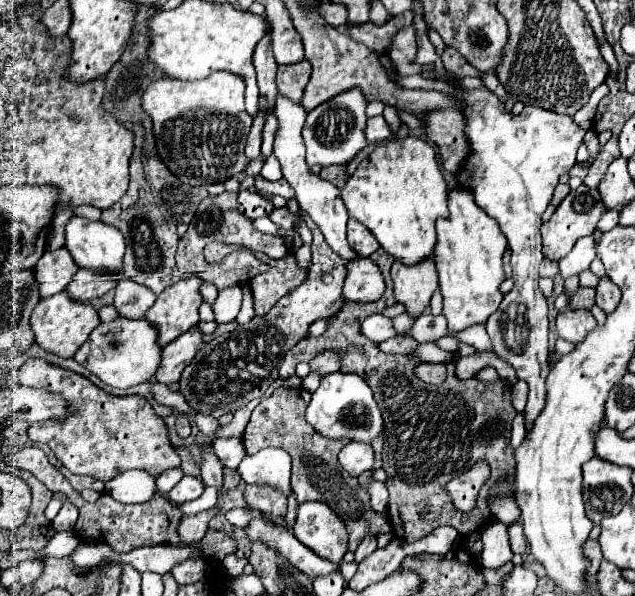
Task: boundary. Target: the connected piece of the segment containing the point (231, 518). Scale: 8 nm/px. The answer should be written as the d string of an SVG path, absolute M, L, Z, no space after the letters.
M233 508L225 513L225 517L233 527L239 527L239 529L247 529L247 525L251 523L251 515L244 508Z

